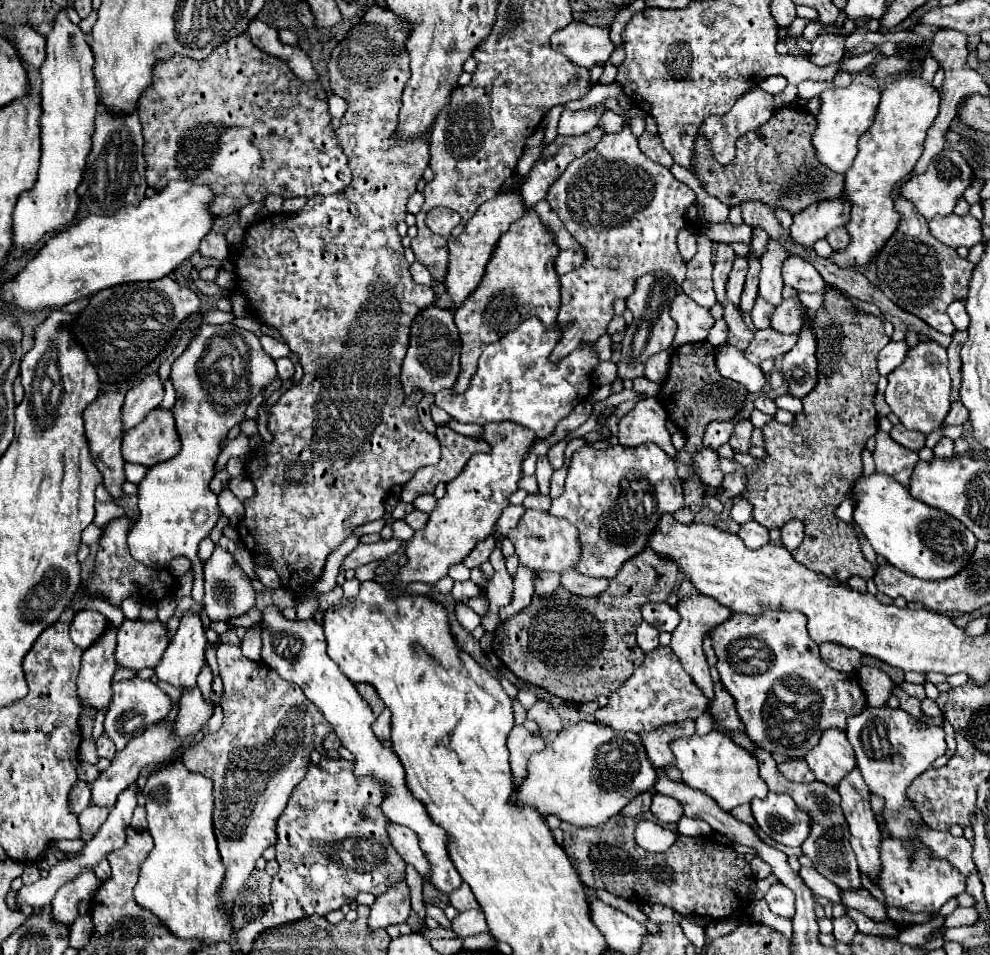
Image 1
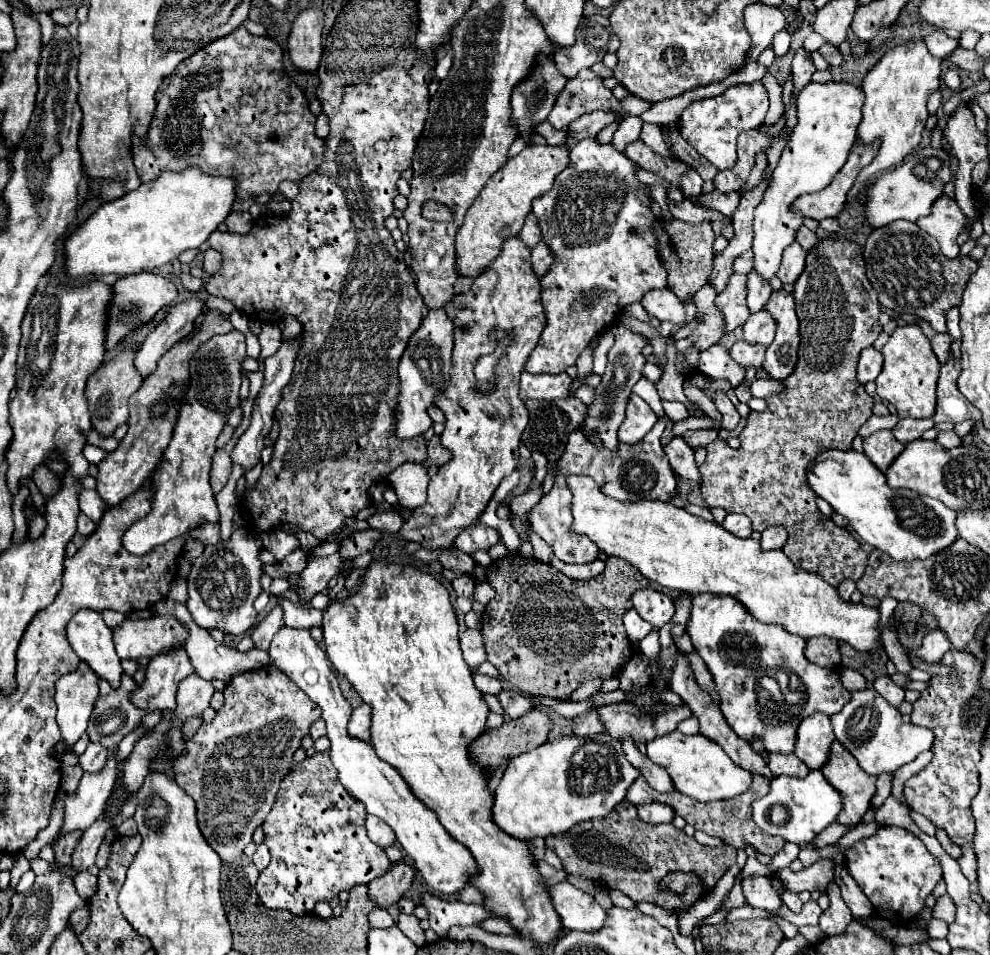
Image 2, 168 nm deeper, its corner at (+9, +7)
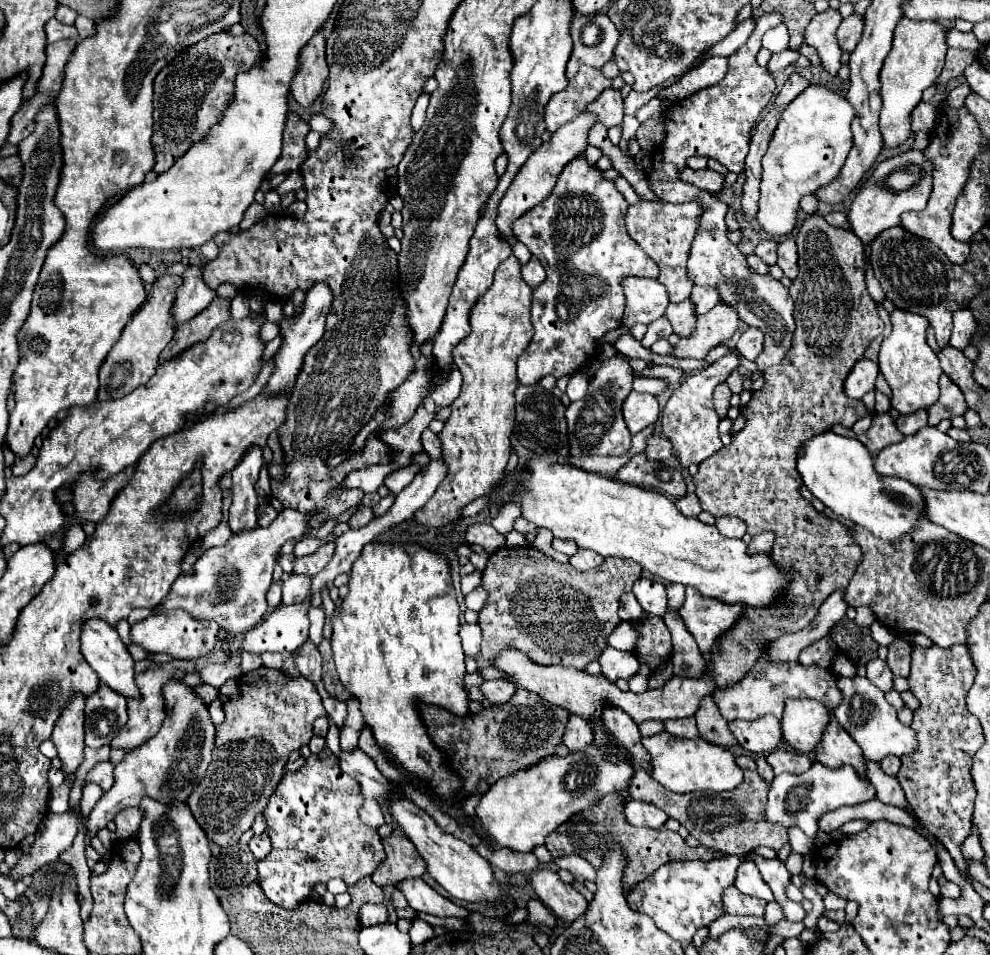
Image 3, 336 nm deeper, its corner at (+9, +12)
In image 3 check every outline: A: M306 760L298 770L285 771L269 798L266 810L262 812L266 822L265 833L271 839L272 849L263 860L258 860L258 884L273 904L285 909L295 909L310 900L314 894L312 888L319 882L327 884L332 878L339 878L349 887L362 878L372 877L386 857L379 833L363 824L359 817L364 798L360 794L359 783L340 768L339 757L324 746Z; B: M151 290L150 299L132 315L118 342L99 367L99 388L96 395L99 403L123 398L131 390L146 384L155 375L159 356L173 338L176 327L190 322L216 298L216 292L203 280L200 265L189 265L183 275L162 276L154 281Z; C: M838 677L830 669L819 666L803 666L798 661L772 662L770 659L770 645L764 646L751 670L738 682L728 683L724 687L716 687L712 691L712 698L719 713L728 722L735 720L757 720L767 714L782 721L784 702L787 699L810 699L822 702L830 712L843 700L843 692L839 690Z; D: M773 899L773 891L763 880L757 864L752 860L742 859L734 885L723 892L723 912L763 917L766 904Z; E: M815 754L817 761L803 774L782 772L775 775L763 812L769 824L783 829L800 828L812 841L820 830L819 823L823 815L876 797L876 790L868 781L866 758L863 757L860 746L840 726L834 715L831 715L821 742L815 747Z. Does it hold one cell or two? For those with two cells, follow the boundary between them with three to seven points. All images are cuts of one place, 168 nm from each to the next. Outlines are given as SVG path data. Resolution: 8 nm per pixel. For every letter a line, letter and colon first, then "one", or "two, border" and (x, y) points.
A: one
B: two, border (182, 275), (182, 282), (175, 291), (169, 310), (171, 322), (175, 327)
C: one
D: two, border (733, 885), (744, 893), (759, 897), (767, 902)
E: two, border (817, 761), (829, 767), (849, 765), (860, 778), (867, 781)

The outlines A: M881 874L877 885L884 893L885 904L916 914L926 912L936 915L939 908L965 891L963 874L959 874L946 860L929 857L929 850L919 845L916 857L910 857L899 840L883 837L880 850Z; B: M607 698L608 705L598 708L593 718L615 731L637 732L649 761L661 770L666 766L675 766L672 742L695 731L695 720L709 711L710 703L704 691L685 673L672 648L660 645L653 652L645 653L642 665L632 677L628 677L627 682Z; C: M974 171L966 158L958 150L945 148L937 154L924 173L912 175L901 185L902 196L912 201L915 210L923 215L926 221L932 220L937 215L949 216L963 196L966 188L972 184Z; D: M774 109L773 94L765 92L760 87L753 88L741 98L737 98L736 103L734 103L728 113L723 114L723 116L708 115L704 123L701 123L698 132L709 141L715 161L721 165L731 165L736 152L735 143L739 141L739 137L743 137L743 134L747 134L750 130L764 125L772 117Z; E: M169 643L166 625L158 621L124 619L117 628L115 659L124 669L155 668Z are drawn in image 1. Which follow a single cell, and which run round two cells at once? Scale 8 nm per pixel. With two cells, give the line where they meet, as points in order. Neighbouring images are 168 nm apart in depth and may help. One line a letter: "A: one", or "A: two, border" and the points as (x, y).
A: one
B: two, border (694, 721), (692, 719), (684, 719), (675, 723), (667, 723), (652, 731), (639, 734)
C: one
D: one
E: one

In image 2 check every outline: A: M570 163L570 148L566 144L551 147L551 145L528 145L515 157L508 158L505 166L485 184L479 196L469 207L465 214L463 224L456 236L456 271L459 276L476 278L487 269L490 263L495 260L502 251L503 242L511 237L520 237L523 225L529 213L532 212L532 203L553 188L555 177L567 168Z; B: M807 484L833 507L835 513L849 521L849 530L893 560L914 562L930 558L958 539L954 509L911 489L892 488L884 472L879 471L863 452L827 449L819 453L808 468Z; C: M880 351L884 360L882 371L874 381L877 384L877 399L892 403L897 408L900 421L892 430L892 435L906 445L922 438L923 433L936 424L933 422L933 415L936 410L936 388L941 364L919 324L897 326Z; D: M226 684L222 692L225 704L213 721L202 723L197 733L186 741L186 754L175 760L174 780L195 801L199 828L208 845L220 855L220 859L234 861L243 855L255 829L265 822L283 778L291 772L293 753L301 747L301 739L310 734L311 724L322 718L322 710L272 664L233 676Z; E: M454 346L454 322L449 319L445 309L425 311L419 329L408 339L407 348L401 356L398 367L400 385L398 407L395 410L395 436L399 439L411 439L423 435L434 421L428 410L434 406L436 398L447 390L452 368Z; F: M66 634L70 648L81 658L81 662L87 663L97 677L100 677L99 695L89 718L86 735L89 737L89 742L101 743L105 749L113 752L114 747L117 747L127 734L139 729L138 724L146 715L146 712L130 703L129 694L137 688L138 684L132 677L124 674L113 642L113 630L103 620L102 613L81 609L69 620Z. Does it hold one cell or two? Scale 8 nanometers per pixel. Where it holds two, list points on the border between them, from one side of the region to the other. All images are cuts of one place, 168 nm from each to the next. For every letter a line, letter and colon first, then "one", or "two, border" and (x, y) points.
A: one
B: one
C: two, border (932, 418), (904, 417), (900, 419)
D: one
E: one
F: two, border (123, 673), (117, 687), (112, 686), (104, 678), (100, 679)

